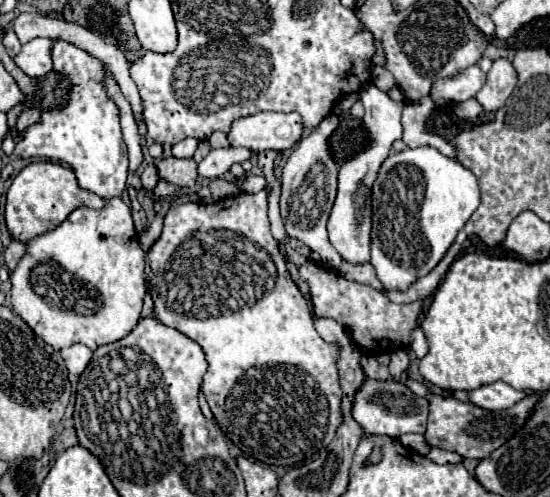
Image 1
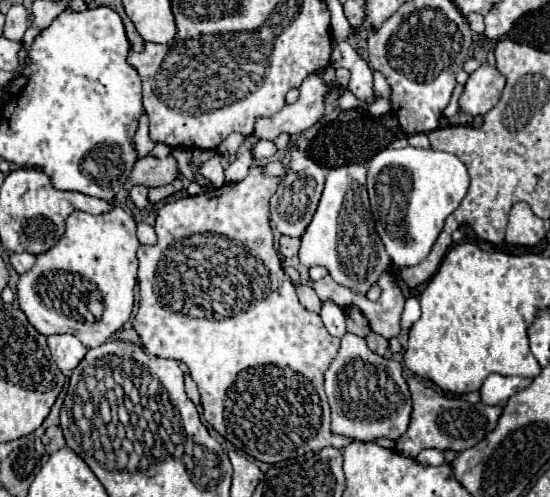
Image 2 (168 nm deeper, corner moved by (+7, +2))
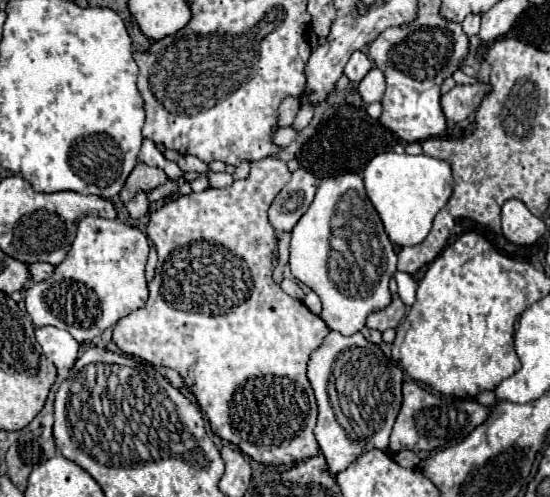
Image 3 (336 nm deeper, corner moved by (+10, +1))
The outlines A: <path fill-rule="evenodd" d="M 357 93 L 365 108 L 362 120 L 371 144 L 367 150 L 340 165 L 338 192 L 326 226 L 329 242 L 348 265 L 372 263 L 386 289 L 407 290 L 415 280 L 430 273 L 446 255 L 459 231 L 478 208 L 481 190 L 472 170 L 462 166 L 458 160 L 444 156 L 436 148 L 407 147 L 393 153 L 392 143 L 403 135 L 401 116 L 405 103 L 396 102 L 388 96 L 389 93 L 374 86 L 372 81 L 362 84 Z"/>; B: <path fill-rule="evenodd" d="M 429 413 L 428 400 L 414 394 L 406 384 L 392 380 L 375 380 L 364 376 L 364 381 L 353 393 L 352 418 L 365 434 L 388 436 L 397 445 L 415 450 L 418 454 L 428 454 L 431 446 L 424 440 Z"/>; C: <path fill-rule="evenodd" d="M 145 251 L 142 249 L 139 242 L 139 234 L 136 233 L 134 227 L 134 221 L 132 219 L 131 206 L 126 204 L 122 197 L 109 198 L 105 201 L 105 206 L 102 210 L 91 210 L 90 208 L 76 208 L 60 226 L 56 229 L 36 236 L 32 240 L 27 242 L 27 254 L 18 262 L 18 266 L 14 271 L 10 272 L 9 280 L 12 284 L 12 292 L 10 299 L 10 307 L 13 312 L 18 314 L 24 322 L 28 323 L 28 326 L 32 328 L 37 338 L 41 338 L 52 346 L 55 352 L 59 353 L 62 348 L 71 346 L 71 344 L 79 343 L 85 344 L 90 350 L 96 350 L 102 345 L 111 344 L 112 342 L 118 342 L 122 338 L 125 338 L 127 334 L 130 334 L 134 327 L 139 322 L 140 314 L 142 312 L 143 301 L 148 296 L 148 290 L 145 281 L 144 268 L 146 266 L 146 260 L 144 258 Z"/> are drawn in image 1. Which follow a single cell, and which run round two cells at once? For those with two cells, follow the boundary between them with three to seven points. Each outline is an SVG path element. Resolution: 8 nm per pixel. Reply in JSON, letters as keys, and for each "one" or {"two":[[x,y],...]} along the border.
{"A":{"two":[[392,152],[380,164],[375,180],[371,185],[371,262]]},"B":{"two":[[422,434],[408,432],[391,438]]},"C":"one"}

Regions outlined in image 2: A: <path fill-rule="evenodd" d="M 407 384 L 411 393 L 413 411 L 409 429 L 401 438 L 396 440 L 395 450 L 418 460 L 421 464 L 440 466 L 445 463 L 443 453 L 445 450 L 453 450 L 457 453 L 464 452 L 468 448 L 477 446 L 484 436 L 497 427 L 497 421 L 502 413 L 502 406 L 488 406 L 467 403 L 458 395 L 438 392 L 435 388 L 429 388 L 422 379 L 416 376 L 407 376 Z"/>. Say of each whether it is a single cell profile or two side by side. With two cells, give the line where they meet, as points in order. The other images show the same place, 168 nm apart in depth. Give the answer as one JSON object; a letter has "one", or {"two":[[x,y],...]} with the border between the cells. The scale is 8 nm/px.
{"A":{"two":[[442,453],[436,448],[425,448],[416,458]]}}

